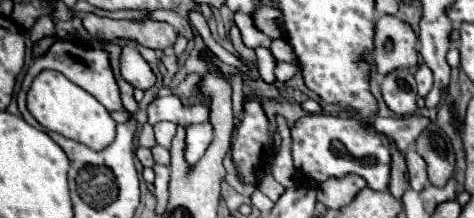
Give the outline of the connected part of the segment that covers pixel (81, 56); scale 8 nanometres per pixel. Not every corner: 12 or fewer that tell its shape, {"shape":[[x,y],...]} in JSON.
{"shape":[[58,40],[34,60],[18,92],[22,118],[26,92],[42,70],[62,72],[108,110],[122,110],[104,50]]}

